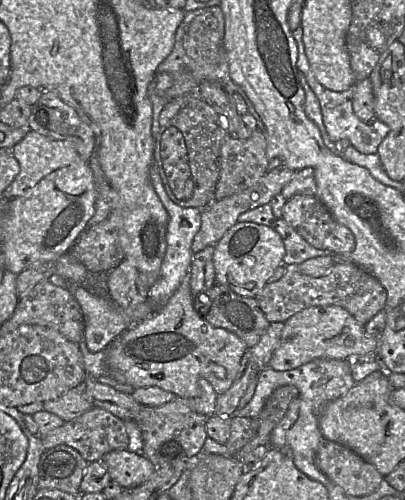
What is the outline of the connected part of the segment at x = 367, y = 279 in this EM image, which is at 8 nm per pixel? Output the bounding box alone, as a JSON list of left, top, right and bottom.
[255,261,386,325]

